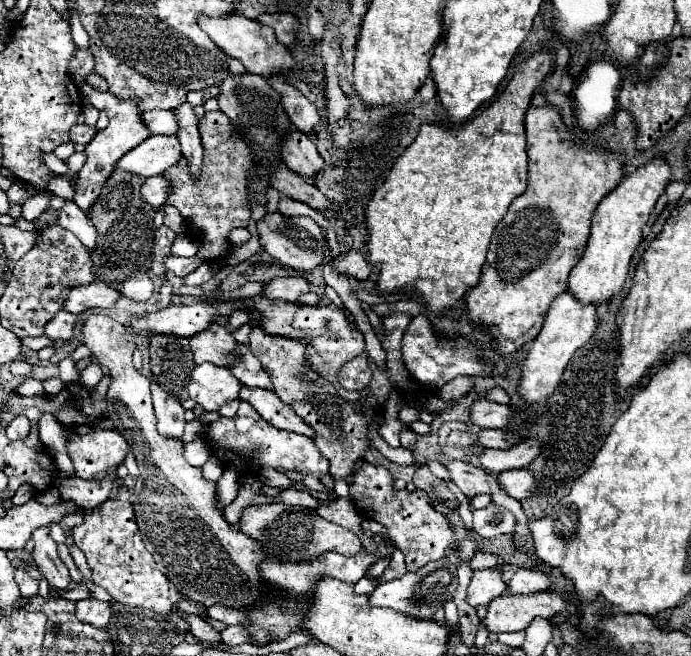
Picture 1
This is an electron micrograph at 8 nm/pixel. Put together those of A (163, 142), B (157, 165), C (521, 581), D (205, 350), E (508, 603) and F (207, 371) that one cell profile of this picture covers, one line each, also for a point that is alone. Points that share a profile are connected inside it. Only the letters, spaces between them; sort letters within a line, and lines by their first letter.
A B
C
D
E
F

